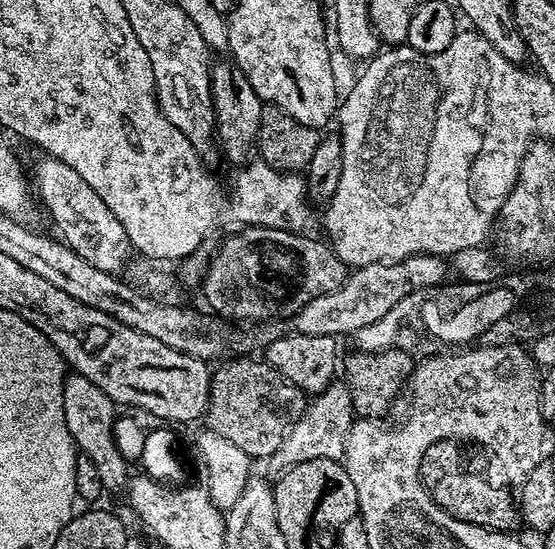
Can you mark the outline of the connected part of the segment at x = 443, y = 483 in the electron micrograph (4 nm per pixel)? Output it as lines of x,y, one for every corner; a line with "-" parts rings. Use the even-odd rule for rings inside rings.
433,447
424,457
422,458
420,476
424,481
424,488
432,496
434,502
440,504
441,509
446,513
453,515
455,519
461,520
462,522
477,524
480,527
486,527
498,532
511,533
514,529
520,528
522,521
520,518
520,509
517,501
504,488
491,488
486,481
480,476
471,476
466,469
460,468
455,472
454,469
448,468
444,472
444,452
443,447

